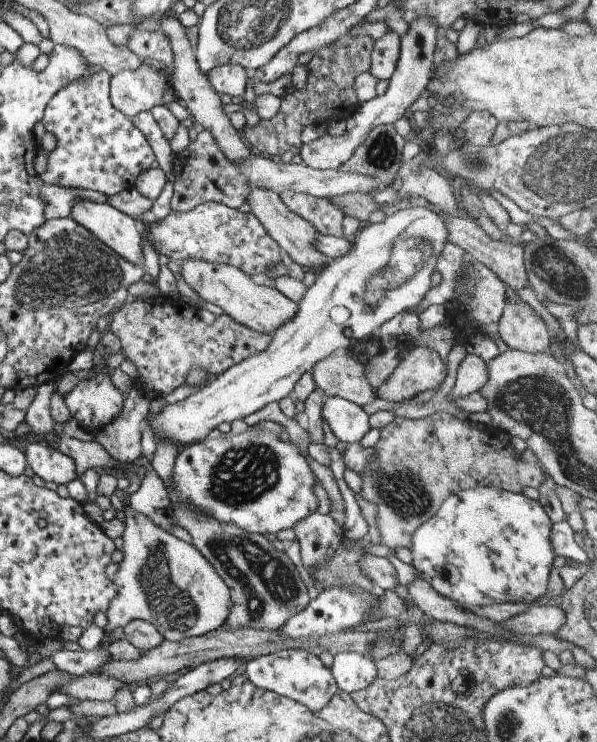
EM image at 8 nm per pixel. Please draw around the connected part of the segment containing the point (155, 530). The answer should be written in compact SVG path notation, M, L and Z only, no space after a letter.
M130 505L123 512L124 560L113 581L117 595L105 612L109 628L142 619L153 624L166 640L178 642L208 634L226 623L233 605L230 589L208 559L194 545L165 532L148 515Z

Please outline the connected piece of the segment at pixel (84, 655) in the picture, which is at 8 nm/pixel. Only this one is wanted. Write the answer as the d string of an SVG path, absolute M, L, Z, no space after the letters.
M99 646L91 651L82 650L80 652L63 649L56 651L50 657L54 660L57 669L76 677L86 674L100 674L103 664L112 659L107 649L102 649Z

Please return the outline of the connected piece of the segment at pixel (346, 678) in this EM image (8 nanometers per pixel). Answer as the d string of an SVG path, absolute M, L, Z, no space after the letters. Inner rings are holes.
M338 653L330 668L337 685L351 695L373 683L379 676L374 660L358 653Z

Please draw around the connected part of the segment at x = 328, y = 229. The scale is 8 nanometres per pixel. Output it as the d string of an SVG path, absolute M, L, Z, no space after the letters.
M287 190L279 194L284 204L303 219L310 221L322 235L342 237L344 214L328 199Z

